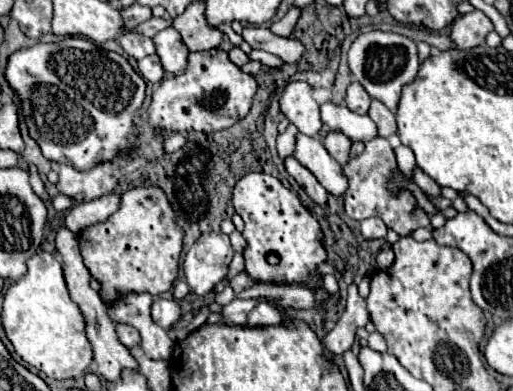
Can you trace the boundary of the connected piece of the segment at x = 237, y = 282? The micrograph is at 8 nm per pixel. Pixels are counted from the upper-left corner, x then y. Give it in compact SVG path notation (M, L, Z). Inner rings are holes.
M245 271L243 273L239 273L239 275L235 275L233 279L231 279L231 287L239 293L239 291L243 291L243 289L247 289L247 287L253 287L257 281L253 281Z

